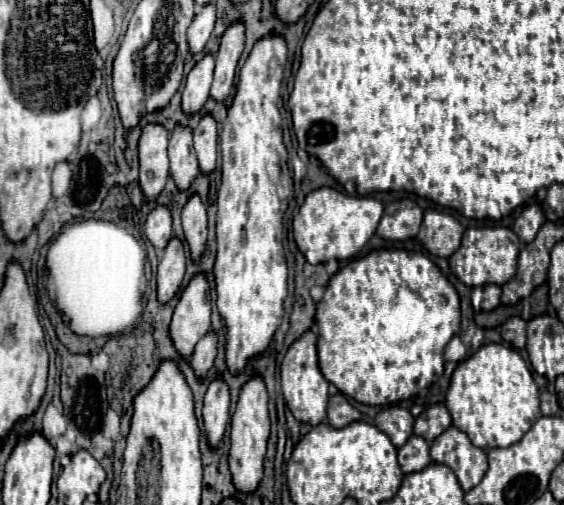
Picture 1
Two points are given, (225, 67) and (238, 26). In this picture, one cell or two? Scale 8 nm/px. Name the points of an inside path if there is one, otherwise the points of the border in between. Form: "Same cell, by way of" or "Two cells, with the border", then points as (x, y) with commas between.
Same cell, by way of (223, 47)

